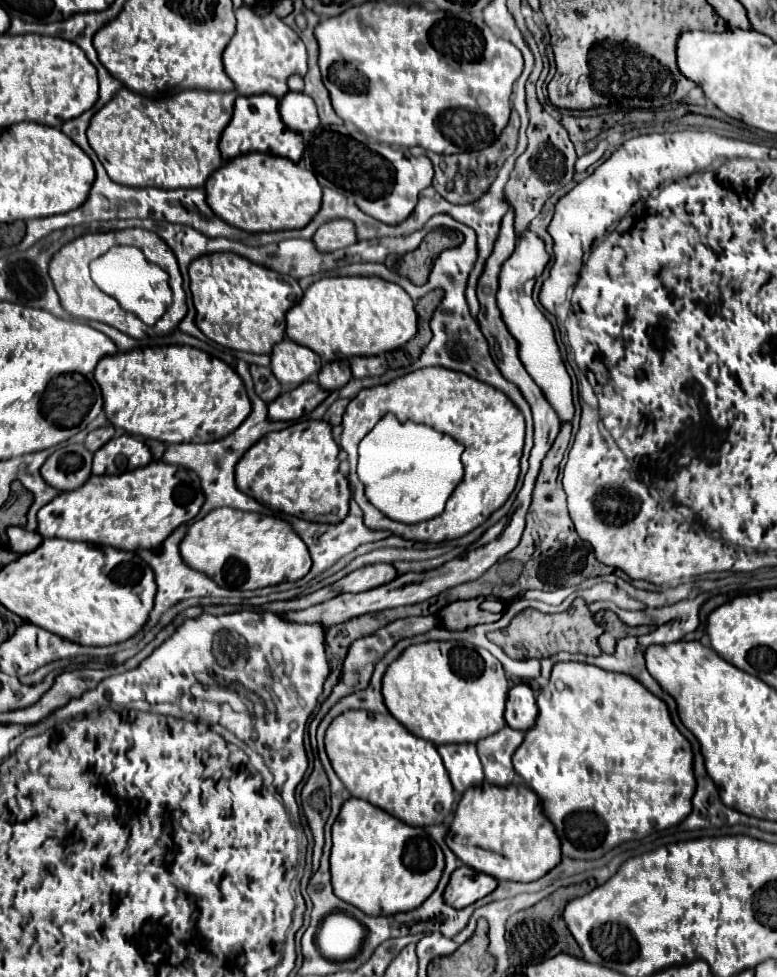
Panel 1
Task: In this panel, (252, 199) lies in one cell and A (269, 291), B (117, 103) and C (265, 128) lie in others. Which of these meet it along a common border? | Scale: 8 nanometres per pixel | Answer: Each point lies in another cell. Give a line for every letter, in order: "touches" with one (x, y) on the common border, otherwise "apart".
A: apart
B: touches (212, 173)
C: touches (263, 153)

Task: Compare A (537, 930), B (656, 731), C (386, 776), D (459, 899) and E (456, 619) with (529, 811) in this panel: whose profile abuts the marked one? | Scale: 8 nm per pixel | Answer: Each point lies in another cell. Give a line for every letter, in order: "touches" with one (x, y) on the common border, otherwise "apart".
A: apart
B: touches (546, 816)
C: touches (454, 806)
D: touches (480, 871)
E: apart

